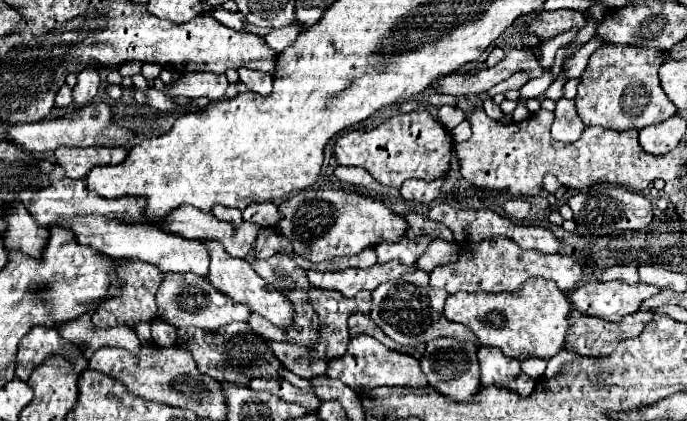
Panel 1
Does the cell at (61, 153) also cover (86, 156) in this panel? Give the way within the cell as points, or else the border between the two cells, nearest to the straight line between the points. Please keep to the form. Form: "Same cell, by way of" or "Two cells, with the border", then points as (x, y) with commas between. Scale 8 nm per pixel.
Same cell, by way of (74, 159)

